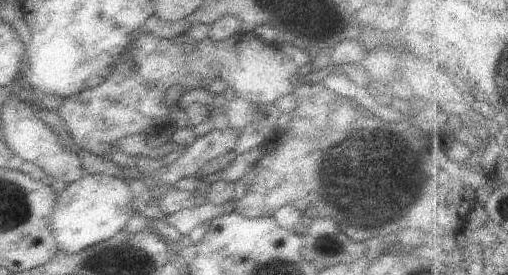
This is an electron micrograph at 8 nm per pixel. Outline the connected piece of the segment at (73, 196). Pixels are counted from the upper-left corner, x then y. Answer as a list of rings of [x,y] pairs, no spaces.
[[[84,172],[74,182],[68,183],[56,197],[50,226],[57,248],[66,254],[76,254],[81,250],[108,240],[113,234],[122,231],[131,214],[133,196],[124,179],[102,173]]]

